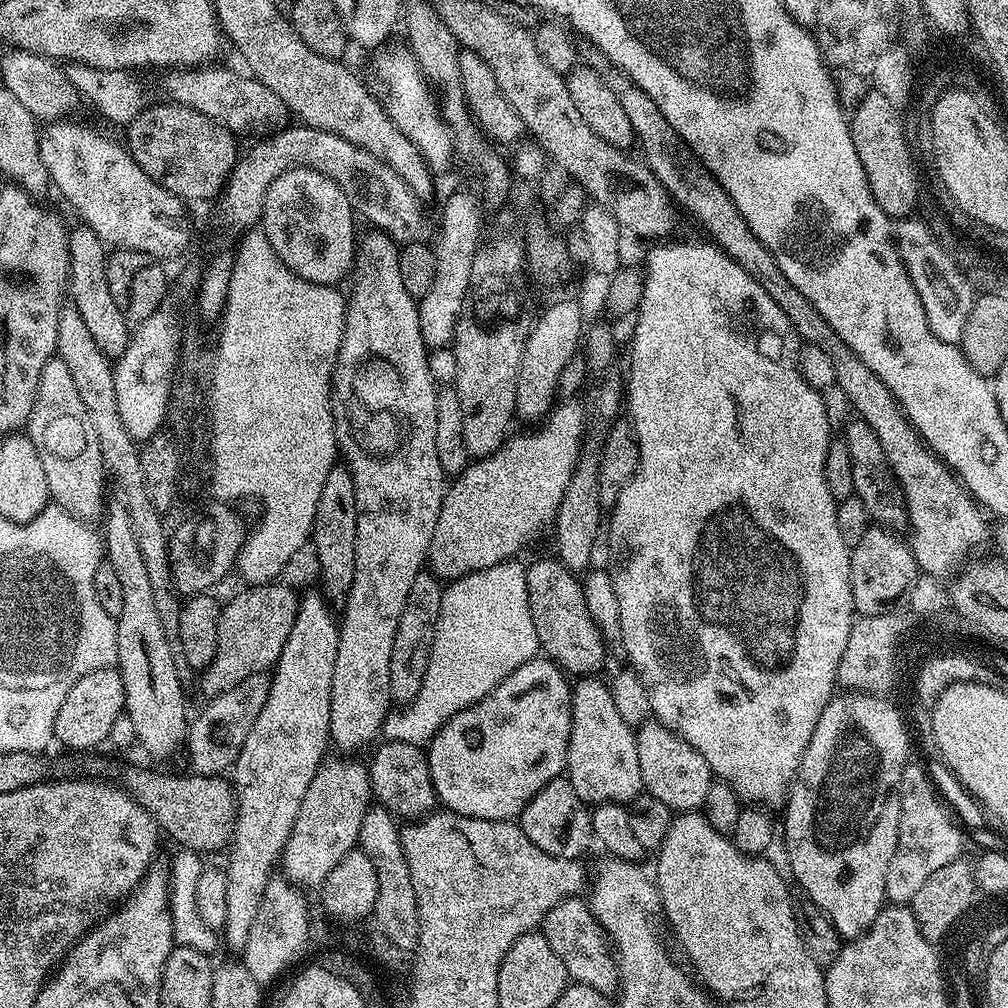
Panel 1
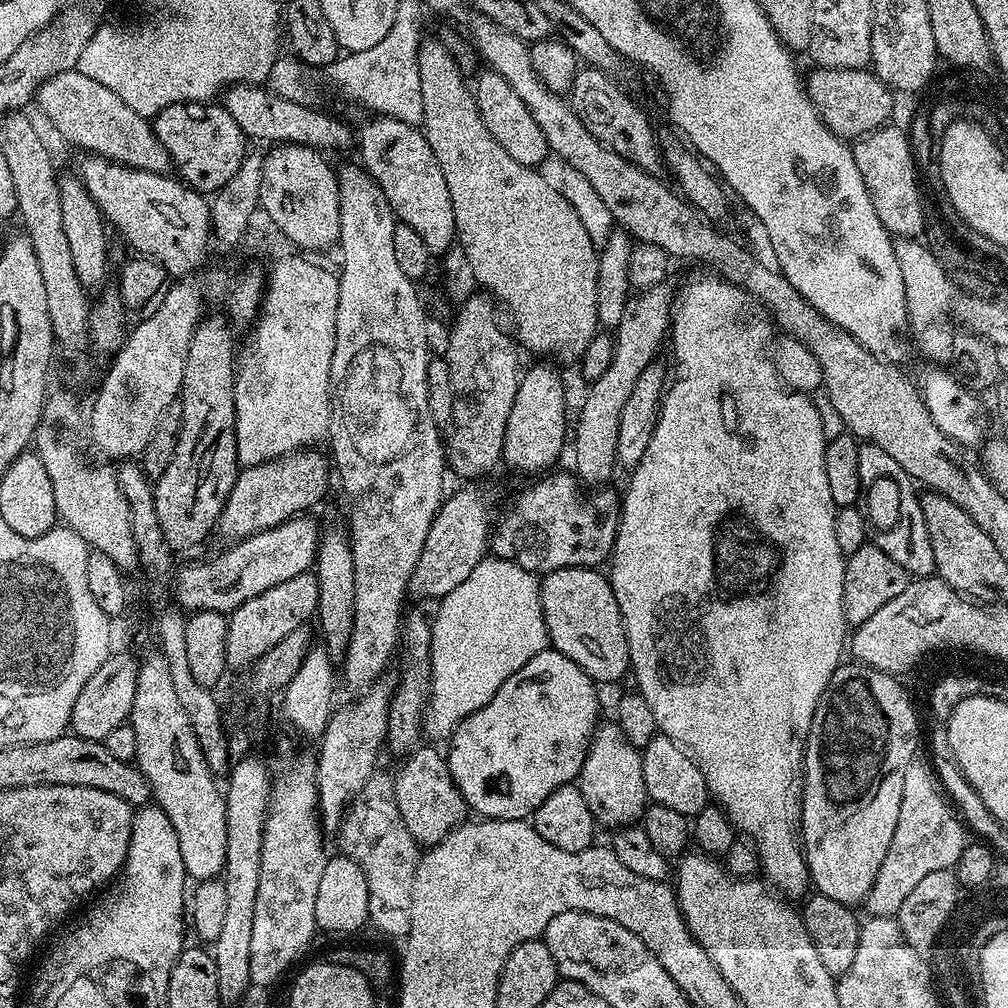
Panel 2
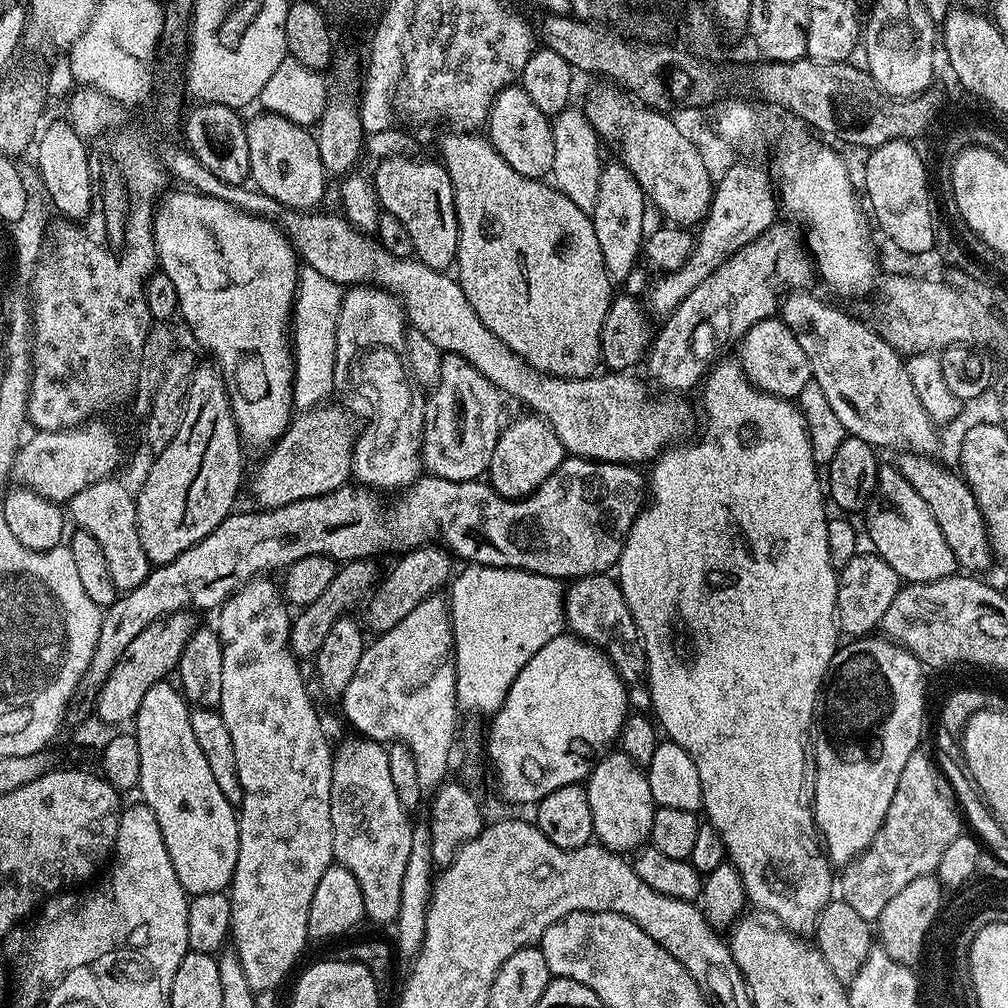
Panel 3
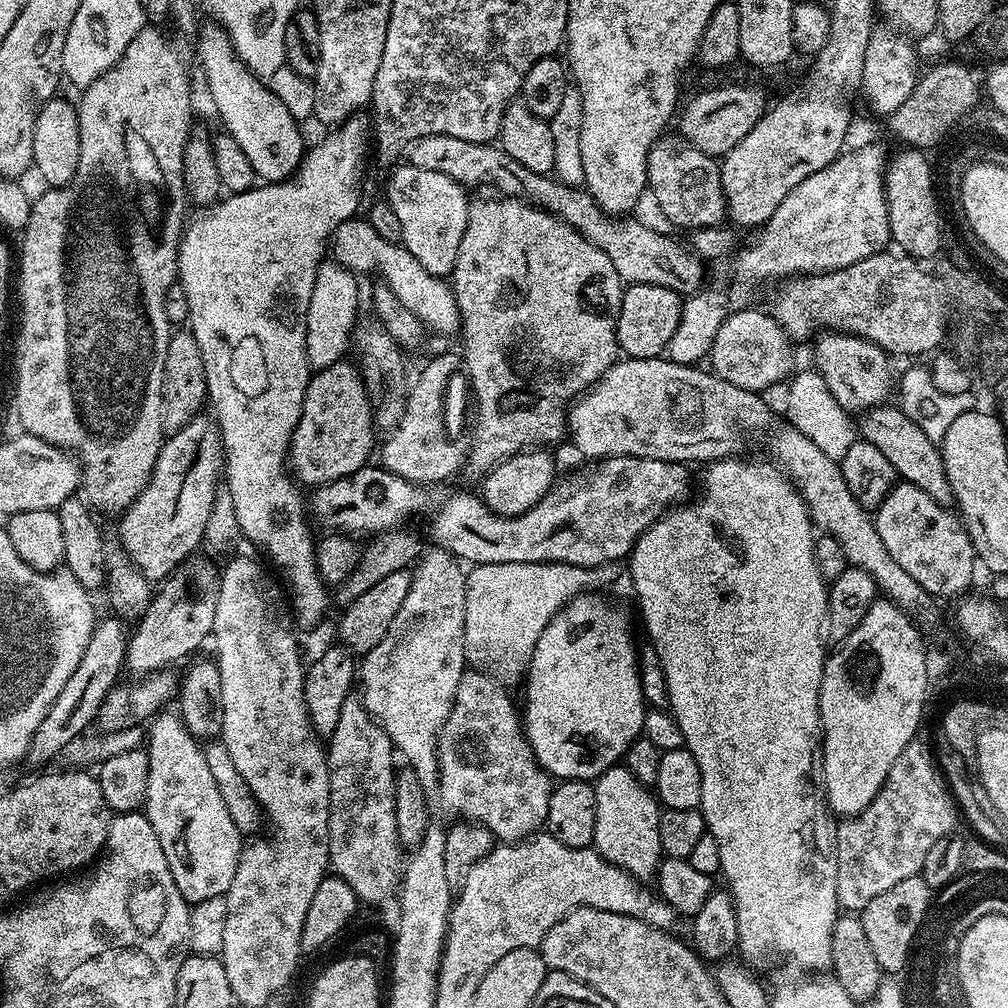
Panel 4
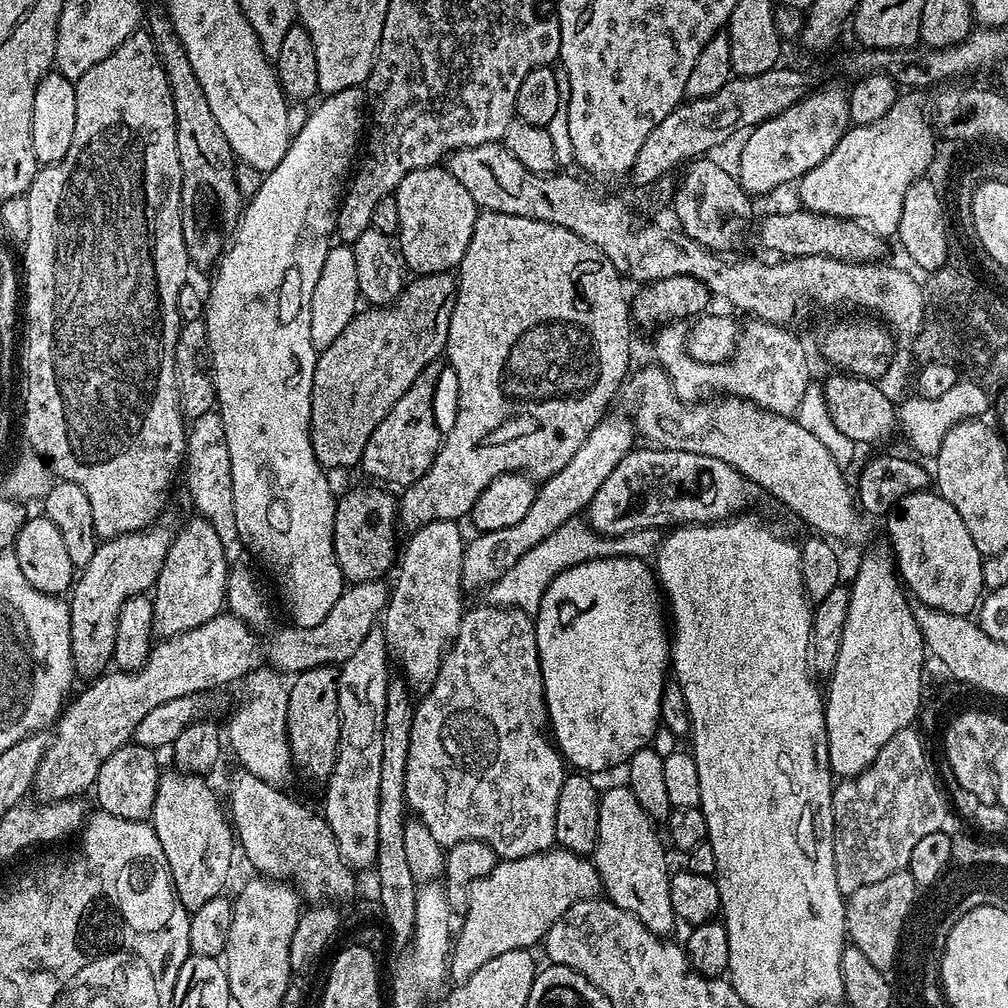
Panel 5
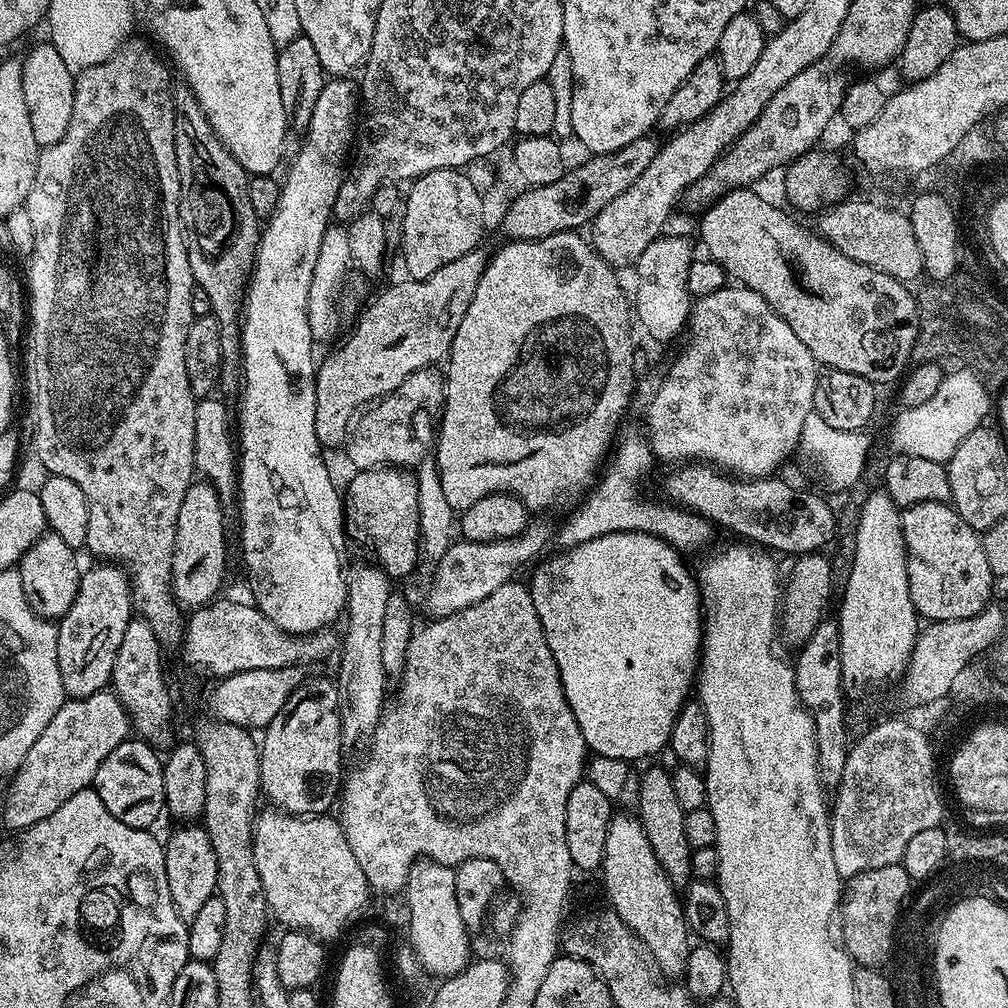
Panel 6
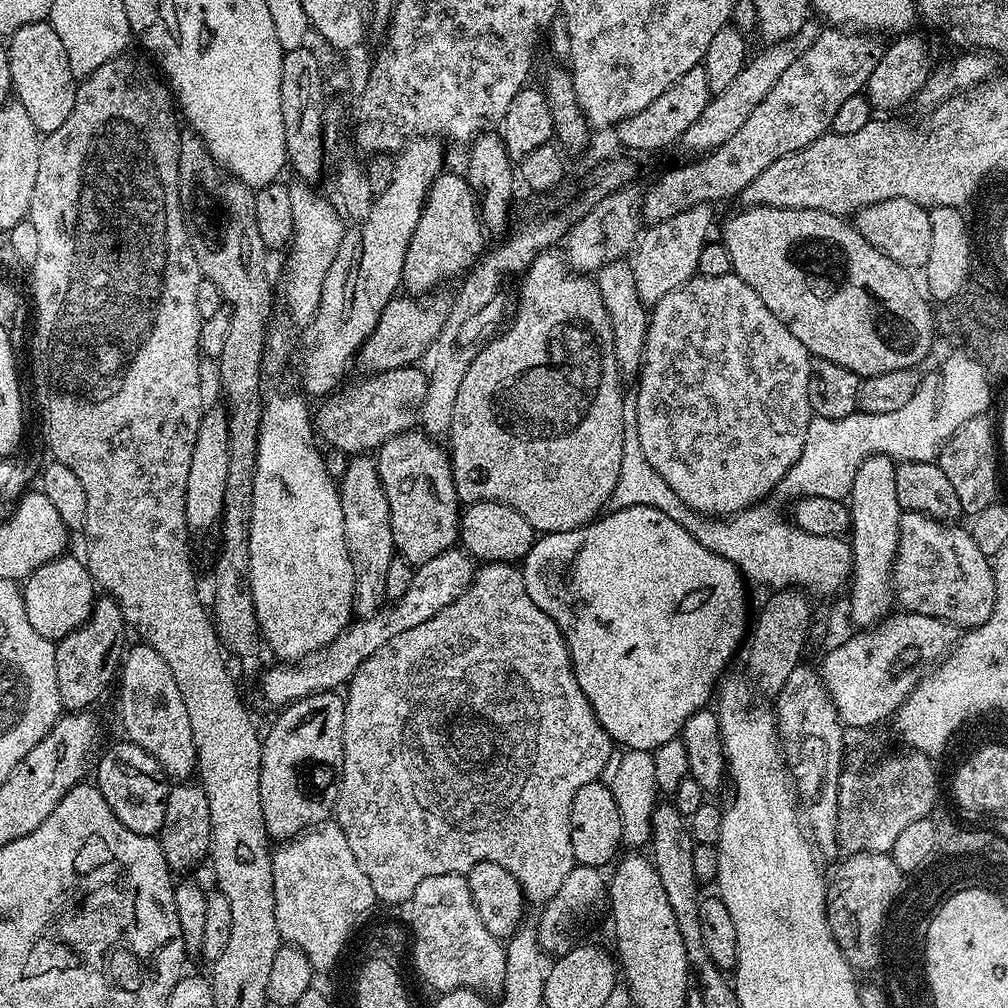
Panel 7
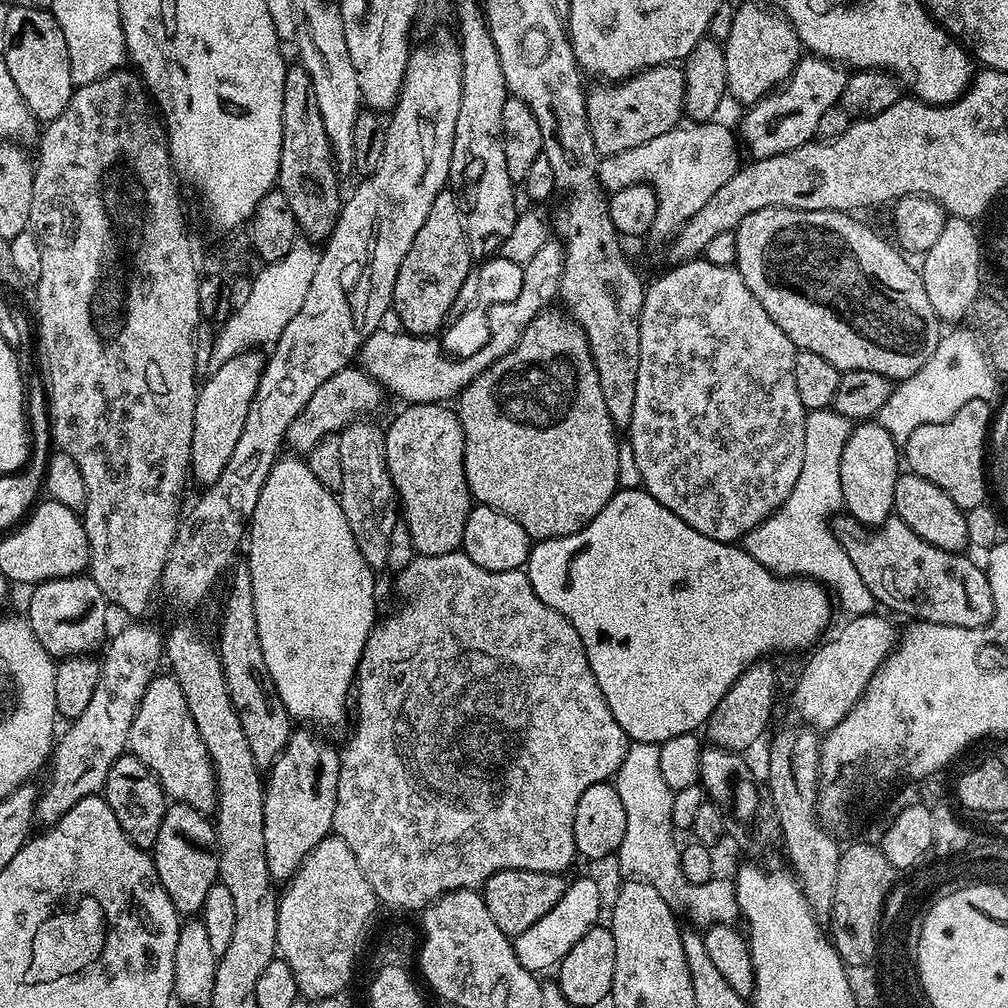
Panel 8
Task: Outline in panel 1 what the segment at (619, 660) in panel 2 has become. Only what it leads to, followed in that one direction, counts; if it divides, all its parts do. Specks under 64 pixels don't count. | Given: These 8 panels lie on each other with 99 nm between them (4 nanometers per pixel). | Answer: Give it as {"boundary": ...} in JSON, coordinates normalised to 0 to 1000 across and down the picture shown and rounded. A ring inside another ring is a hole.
{"boundary":[[[551,554],[532,556],[528,561],[525,559],[520,568],[526,613],[530,613],[536,647],[568,672],[578,673],[594,668],[594,663],[599,659],[599,631],[583,604],[579,583],[571,576],[574,574]]]}

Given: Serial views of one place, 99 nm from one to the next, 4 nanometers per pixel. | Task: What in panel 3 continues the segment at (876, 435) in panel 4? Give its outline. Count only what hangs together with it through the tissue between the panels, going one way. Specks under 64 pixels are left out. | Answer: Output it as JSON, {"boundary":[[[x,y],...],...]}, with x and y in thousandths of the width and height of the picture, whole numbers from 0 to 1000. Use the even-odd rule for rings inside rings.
{"boundary":[[[894,447],[888,464],[893,467],[895,474],[911,486],[915,498],[923,502],[923,510],[927,510],[927,518],[935,525],[935,531],[942,546],[946,546],[946,554],[953,564],[964,569],[976,569],[983,560],[986,560],[984,543],[980,537],[980,523],[976,520],[974,508],[966,490],[947,467],[942,468],[932,460],[932,455],[923,452],[913,452],[910,448]]]}

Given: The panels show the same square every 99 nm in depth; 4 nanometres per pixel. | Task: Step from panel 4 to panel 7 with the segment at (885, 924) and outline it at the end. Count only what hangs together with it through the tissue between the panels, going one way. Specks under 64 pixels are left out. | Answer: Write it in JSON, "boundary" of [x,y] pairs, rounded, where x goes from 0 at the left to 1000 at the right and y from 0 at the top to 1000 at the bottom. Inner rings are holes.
{"boundary":[[[846,845],[836,851],[828,858],[829,866],[823,869],[819,881],[821,918],[841,957],[846,962],[856,962],[870,955],[870,938],[877,917],[899,881],[899,866],[879,845]]]}

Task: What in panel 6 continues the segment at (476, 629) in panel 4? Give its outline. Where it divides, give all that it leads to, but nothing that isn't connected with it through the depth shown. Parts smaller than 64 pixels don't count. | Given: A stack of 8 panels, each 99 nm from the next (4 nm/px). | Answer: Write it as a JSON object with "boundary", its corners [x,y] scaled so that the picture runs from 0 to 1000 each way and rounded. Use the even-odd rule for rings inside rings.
{"boundary":[[[638,432],[623,433],[616,438],[615,445],[613,444],[614,440],[610,445],[611,453],[610,448],[606,453],[607,464],[598,465],[589,483],[578,493],[579,501],[557,522],[555,543],[568,544],[577,538],[585,538],[585,534],[597,534],[597,530],[610,528],[649,530],[672,546],[700,543],[705,538],[708,527],[705,516],[693,512],[690,508],[682,508],[680,504],[672,504],[663,498],[646,500],[643,496],[634,496],[631,493],[631,479],[642,470],[643,463],[649,460],[647,441],[642,436]]]}

